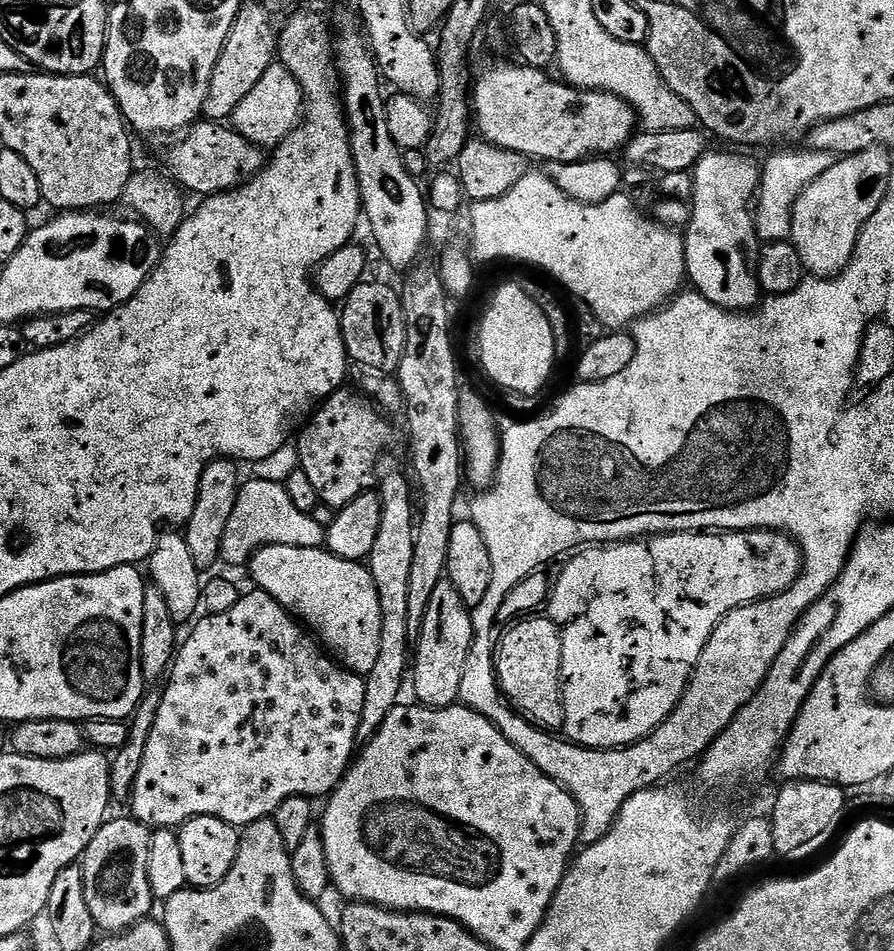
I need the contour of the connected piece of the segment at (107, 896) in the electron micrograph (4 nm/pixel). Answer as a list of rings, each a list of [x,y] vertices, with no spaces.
[[[127,819],[105,822],[82,857],[86,906],[90,906],[90,918],[94,918],[97,929],[104,934],[125,932],[153,915],[154,897],[148,877],[152,832],[147,824]]]

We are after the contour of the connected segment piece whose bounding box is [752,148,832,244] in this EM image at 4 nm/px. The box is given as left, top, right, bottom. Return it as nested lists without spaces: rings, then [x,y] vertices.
[[[803,149],[804,152],[780,152],[761,163],[760,184],[754,198],[753,224],[761,243],[788,240],[792,233],[793,204],[800,192],[829,169],[831,156],[824,151]]]

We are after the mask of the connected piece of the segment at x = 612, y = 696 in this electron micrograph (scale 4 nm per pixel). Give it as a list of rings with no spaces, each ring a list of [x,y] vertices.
[[[693,530],[653,534],[647,538],[625,540],[603,546],[588,546],[577,551],[575,556],[576,560],[570,561],[561,570],[560,577],[551,585],[546,612],[560,629],[562,638],[562,674],[560,675],[560,685],[564,695],[562,732],[571,743],[579,744],[582,748],[627,748],[629,744],[647,740],[648,735],[675,710],[680,699],[684,697],[692,672],[698,666],[698,658],[702,658],[702,650],[710,634],[714,634],[718,622],[722,622],[722,618],[735,608],[755,604],[756,601],[766,600],[769,596],[779,596],[800,577],[802,563],[800,545],[791,536],[771,530]]]

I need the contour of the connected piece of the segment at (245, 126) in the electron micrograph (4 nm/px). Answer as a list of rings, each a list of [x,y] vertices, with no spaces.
[[[273,62],[262,74],[262,78],[254,85],[254,90],[238,102],[238,110],[231,116],[231,127],[242,138],[252,144],[259,144],[261,149],[268,150],[280,143],[296,129],[302,119],[304,95],[290,70],[279,62]]]

